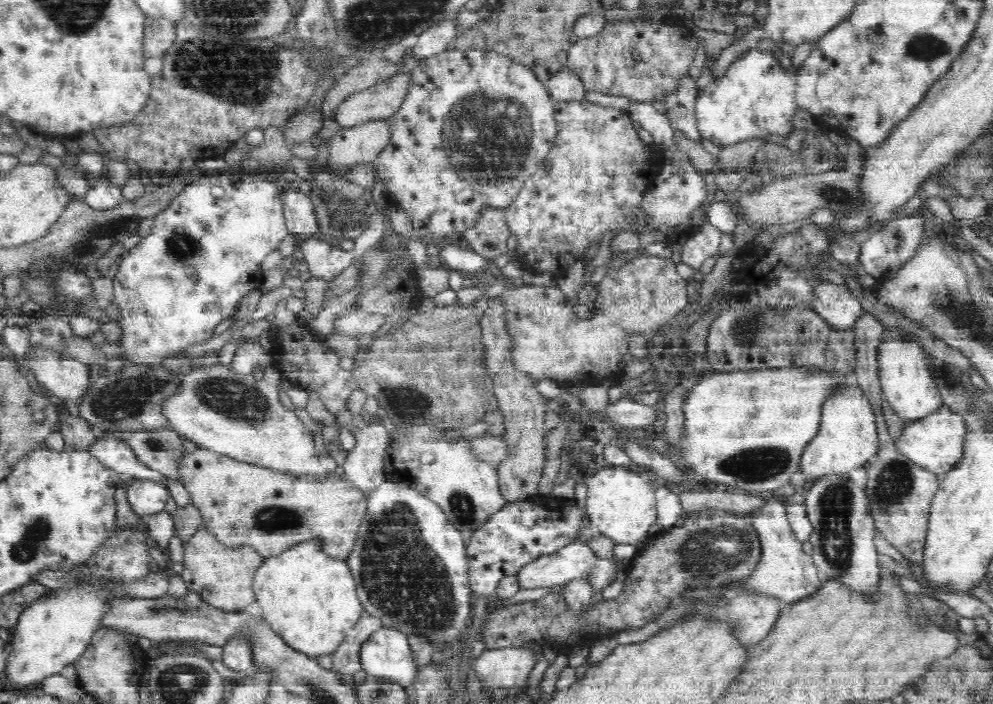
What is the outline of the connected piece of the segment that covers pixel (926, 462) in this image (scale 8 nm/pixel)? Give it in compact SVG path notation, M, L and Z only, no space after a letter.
M943 404L931 417L908 423L906 434L902 434L902 438L896 440L895 444L900 453L910 457L910 460L918 466L943 476L963 464L964 454L967 452L968 434L971 433L969 427L965 415L960 415Z

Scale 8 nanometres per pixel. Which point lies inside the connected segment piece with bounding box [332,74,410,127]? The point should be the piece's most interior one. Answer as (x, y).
(379, 102)

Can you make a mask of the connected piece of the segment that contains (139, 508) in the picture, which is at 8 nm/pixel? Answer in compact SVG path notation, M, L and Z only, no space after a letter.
M137 479L124 489L127 501L137 515L162 512L168 500L168 489L152 479Z

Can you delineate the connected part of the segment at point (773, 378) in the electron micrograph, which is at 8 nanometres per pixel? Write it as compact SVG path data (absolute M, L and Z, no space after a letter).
M790 363L781 367L755 368L748 370L733 370L730 372L713 372L706 375L690 390L685 404L683 405L683 415L686 419L686 435L688 438L684 440L684 452L681 456L684 460L683 466L691 472L696 472L698 475L704 476L708 480L716 483L723 483L729 486L730 489L738 489L741 492L752 491L772 492L772 490L783 490L782 486L788 487L790 477L794 472L800 470L801 458L808 443L820 432L820 424L823 421L823 406L828 398L834 396L839 390L847 388L853 384L852 371L839 371L832 368L821 367L820 365L796 365Z

